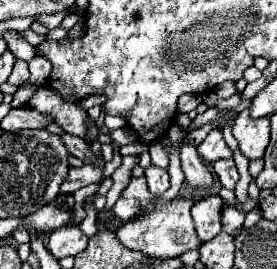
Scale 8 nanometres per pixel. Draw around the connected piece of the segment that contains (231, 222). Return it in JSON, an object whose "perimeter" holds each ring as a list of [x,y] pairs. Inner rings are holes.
{"perimeter":[[[224,207],[224,215],[222,215],[222,231],[228,235],[234,235],[238,229],[242,229],[244,223],[244,211],[236,209],[236,207]]]}

